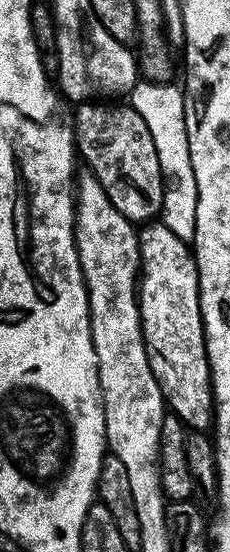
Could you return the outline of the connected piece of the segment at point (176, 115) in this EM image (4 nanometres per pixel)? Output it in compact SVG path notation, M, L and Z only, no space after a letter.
M138 81L127 95L128 105L143 116L147 128L151 131L151 140L155 140L155 152L159 152L159 168L163 172L163 204L160 221L165 223L175 236L184 242L192 243L195 236L195 208L197 207L197 185L195 172L191 168L191 152L185 127L185 96L180 85L164 82Z

